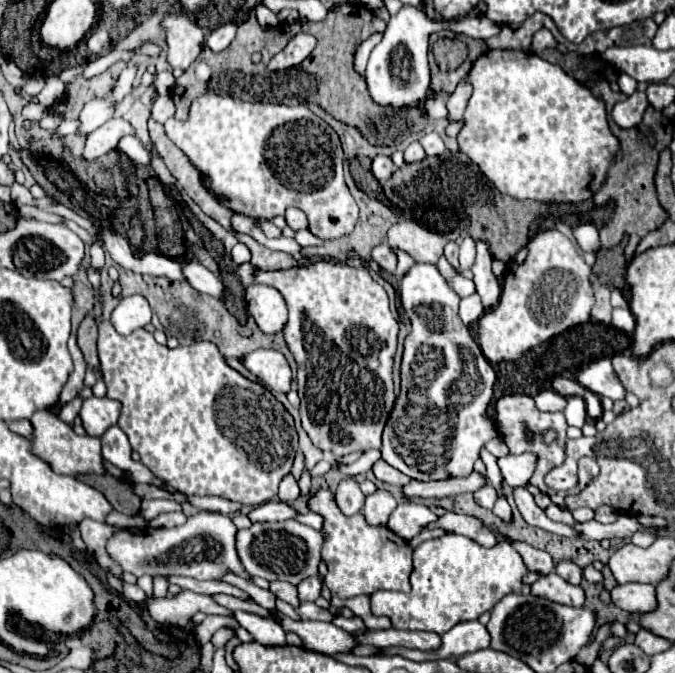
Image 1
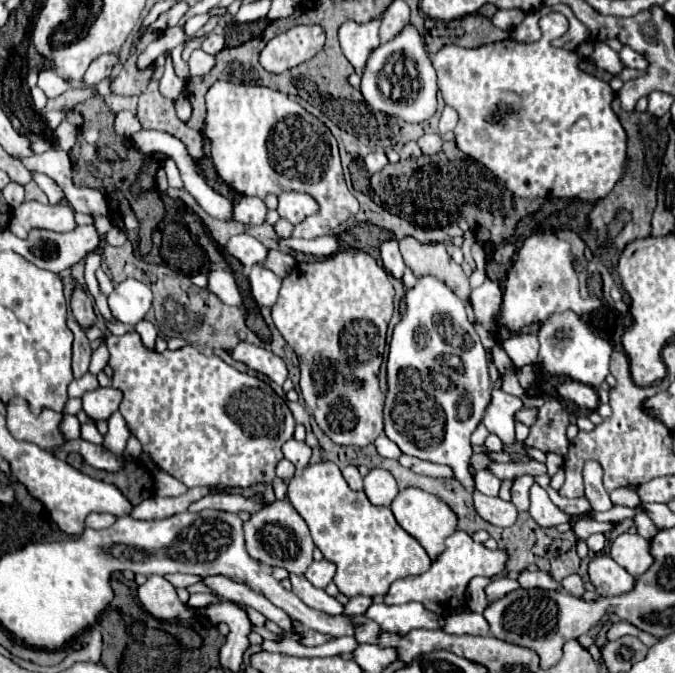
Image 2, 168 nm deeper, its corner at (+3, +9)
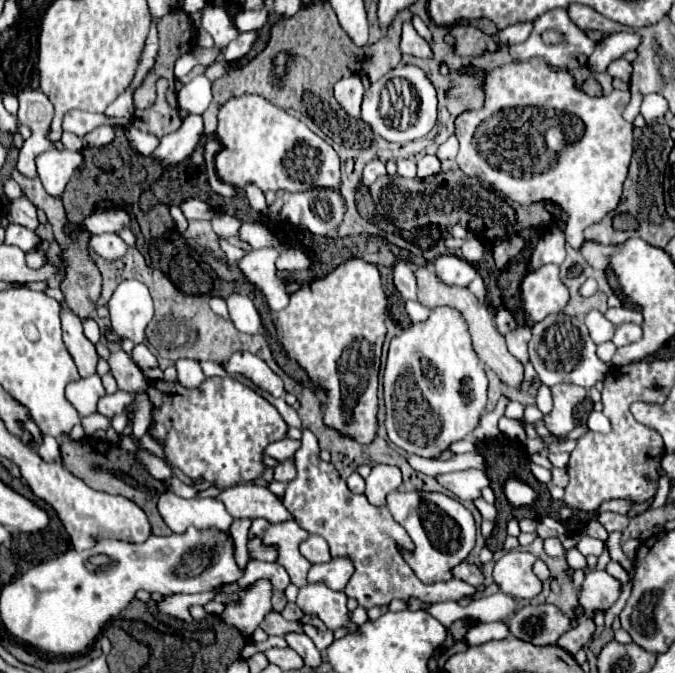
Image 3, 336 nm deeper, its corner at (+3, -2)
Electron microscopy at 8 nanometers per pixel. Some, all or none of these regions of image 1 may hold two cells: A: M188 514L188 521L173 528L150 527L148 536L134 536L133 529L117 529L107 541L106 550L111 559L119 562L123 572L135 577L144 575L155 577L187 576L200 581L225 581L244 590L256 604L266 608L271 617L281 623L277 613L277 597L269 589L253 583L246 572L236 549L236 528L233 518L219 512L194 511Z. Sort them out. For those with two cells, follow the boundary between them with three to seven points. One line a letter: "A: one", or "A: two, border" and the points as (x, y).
A: two, border (221, 580), (228, 571), (231, 571), (239, 577), (252, 582)

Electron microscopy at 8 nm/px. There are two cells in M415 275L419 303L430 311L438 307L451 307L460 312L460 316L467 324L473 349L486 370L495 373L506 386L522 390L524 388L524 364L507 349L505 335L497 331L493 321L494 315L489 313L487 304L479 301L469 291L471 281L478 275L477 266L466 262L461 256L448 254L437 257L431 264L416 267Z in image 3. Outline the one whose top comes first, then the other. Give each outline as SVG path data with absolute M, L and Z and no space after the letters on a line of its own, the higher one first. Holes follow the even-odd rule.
M457 255L439 256L431 262L430 268L444 287L469 287L478 275L477 266Z
M430 264L423 267L416 267L415 275L417 277L418 301L423 307L432 311L438 307L451 307L460 312L460 316L467 324L467 330L472 340L472 346L484 364L487 371L495 373L496 376L511 388L522 390L524 388L524 364L520 362L507 349L505 335L498 332L494 324L494 315L489 313L485 302L479 301L468 287L444 287L439 279L436 279L435 271L432 271Z

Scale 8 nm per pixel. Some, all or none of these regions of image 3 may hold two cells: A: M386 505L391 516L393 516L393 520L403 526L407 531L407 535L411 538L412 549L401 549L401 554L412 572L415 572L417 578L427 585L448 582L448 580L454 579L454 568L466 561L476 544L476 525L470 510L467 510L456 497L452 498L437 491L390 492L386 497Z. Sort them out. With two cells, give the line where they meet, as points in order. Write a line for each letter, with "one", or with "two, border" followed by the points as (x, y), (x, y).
A: one

